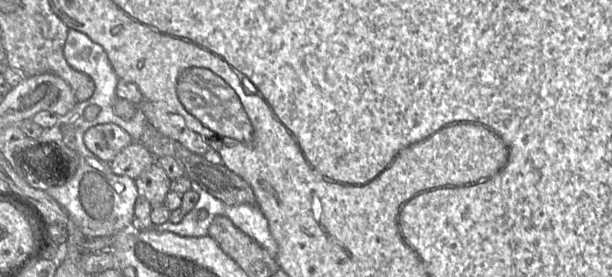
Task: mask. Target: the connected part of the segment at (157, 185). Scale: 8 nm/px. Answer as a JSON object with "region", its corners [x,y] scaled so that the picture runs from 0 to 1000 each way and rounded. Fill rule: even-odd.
{"region":[[[252,585],[221,646],[221,664],[227,708],[239,715],[248,747],[257,747],[266,736],[278,690],[279,646],[266,606]]]}

